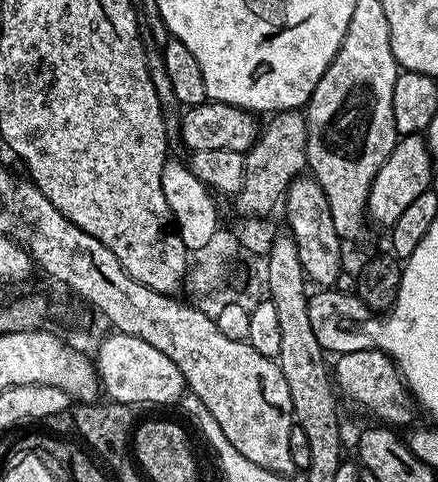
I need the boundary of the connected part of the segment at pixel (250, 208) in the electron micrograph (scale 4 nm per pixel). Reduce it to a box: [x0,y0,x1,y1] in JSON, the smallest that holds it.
[236,109,306,218]

